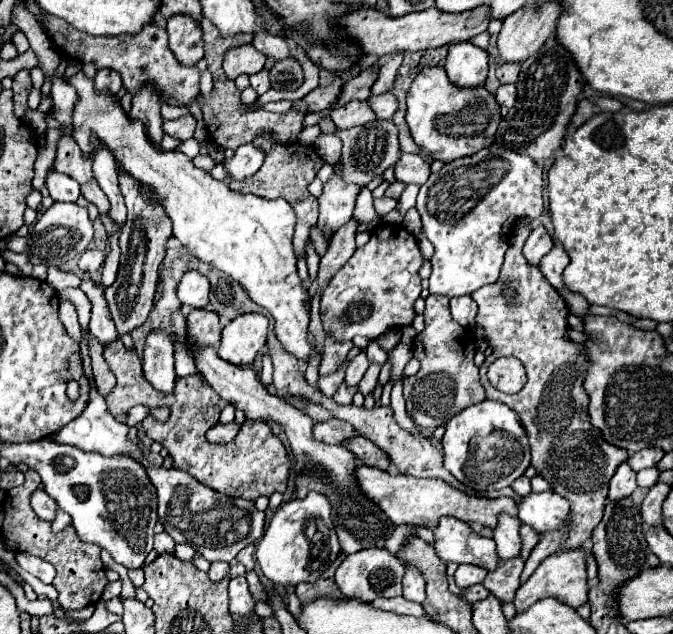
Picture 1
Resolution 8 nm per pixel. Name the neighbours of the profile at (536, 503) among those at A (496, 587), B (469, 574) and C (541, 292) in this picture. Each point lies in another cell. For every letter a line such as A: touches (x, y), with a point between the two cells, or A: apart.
A: apart
B: apart
C: touches (569, 515)

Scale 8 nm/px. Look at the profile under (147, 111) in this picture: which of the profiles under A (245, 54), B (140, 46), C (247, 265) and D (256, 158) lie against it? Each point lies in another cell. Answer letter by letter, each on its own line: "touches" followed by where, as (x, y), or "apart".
A: apart
B: touches (153, 89)
C: touches (145, 128)
D: apart

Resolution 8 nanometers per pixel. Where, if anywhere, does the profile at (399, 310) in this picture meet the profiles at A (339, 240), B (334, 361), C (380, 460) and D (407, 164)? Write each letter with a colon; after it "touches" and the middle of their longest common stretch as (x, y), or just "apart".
A: touches (339, 269)
B: touches (338, 339)
C: apart
D: apart

